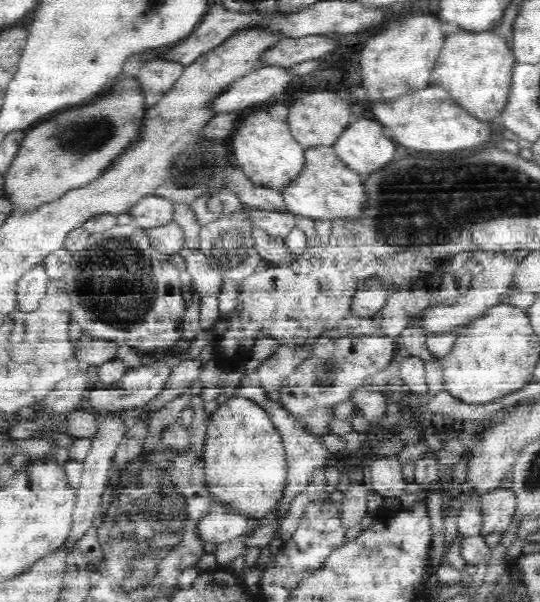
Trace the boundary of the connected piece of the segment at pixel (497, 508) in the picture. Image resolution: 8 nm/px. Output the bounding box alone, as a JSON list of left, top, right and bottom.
[478,487,515,537]

